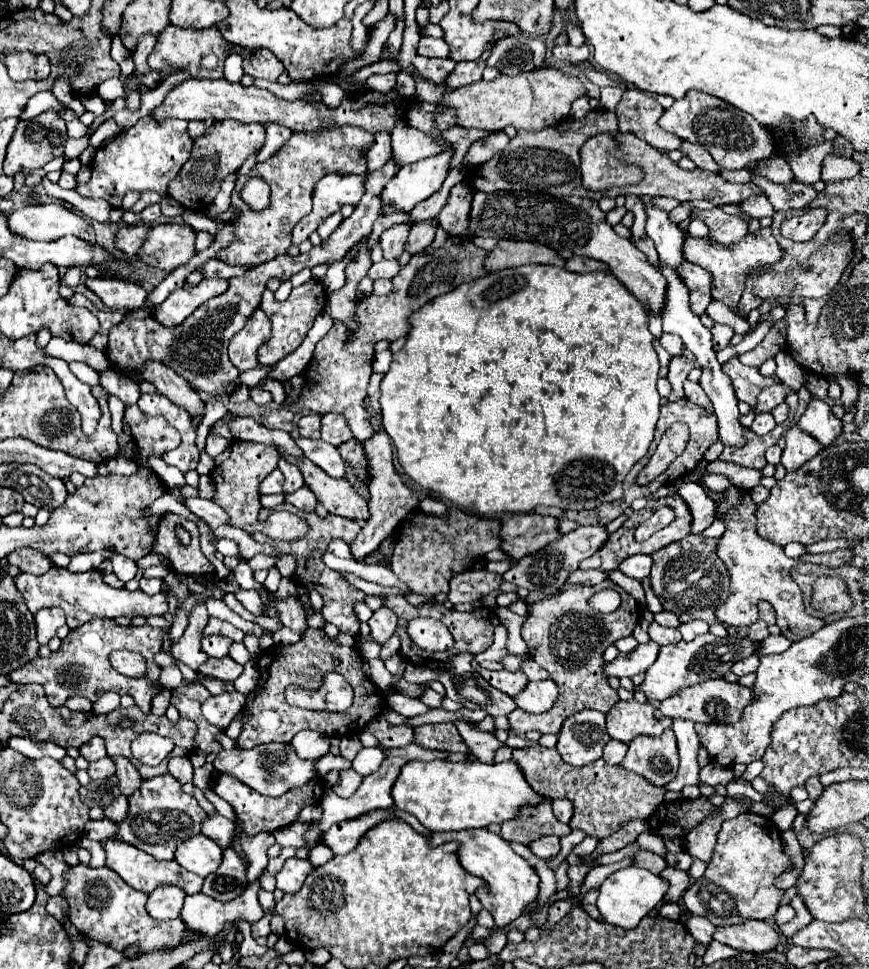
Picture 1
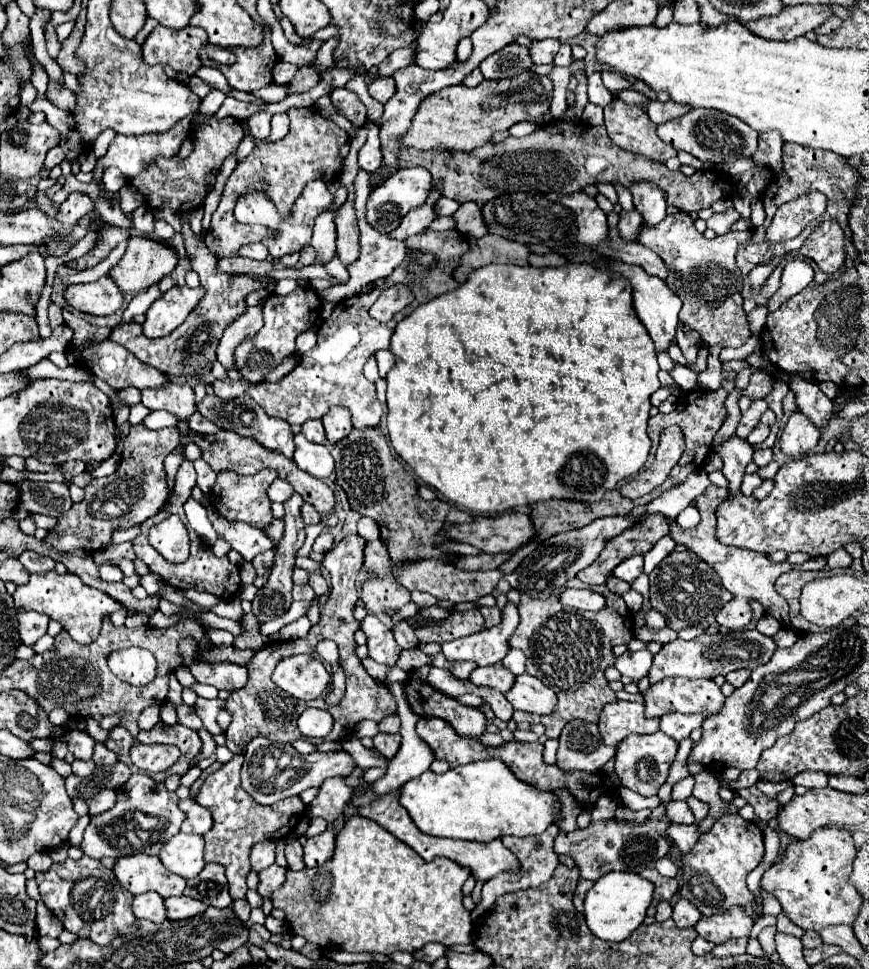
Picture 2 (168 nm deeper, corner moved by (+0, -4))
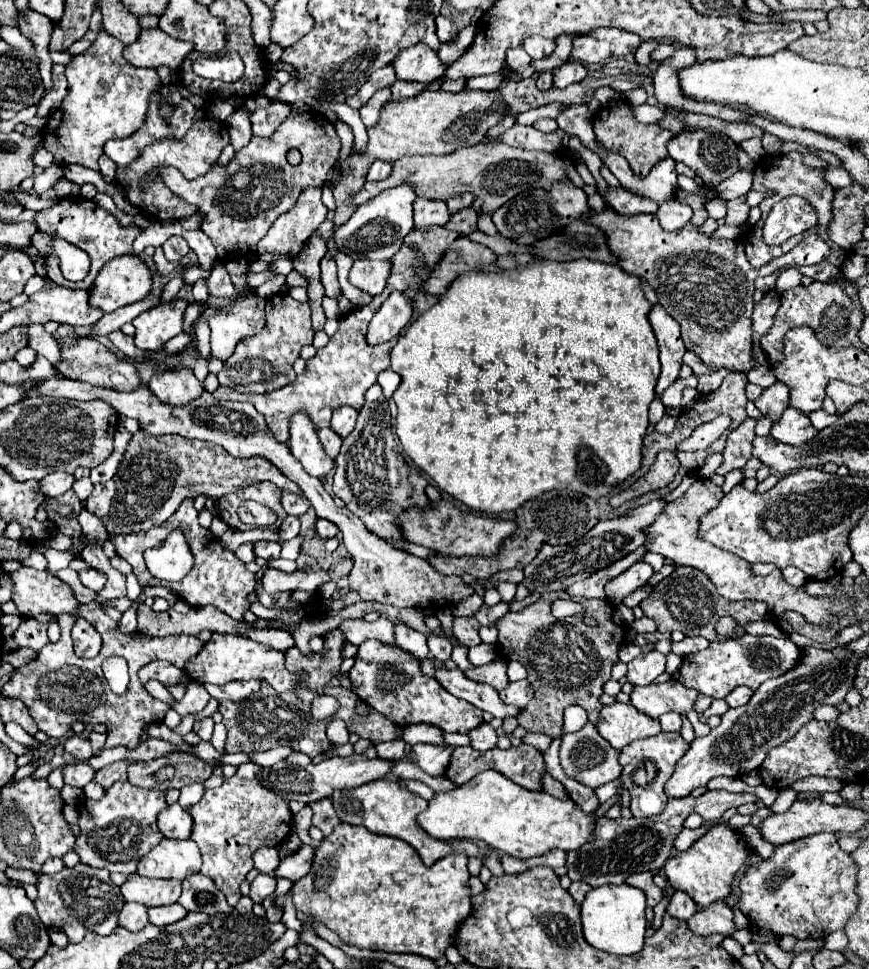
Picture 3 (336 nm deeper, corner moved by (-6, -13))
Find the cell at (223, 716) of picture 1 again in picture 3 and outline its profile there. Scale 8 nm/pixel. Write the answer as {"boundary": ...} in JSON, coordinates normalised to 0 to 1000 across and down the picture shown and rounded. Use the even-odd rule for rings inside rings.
{"boundary":[[[238,739],[238,741],[227,743],[227,745],[224,745],[224,749],[222,749],[222,753],[231,760],[231,764],[243,764],[243,760],[245,760],[245,749],[247,749],[245,741],[243,741],[243,739]]]}

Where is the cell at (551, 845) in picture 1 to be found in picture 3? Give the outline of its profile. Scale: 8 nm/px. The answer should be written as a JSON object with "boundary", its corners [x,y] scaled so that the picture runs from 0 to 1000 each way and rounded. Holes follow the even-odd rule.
{"boundary":[[[811,817],[807,824],[791,821],[791,824],[772,824],[768,826],[768,834],[758,842],[749,844],[710,844],[708,848],[701,844],[689,844],[685,848],[682,857],[682,867],[671,871],[664,877],[652,879],[652,898],[657,908],[671,908],[680,912],[682,916],[694,914],[694,912],[717,912],[724,904],[724,894],[726,902],[733,900],[751,900],[758,902],[758,898],[765,894],[770,883],[774,881],[774,869],[779,861],[786,857],[786,848],[793,840],[804,840],[811,846],[827,846],[834,836],[839,834],[850,834],[853,830],[869,828],[871,821],[867,819],[841,819],[841,817]]]}

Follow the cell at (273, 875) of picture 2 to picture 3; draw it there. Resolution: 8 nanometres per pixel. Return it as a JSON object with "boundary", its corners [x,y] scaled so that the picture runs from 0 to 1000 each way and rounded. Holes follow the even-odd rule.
{"boundary":[[[298,902],[291,912],[289,912],[289,929],[293,933],[300,933],[305,927],[314,925],[316,923],[316,904],[310,904],[310,902]]]}

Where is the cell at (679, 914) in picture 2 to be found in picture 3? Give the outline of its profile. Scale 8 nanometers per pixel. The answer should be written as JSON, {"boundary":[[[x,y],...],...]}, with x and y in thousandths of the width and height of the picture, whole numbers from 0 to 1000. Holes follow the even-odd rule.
{"boundary":[[[774,921],[772,927],[770,927],[770,937],[768,941],[774,945],[774,947],[781,947],[781,949],[793,949],[800,941],[802,941],[802,935],[800,931],[786,923],[786,921]]]}

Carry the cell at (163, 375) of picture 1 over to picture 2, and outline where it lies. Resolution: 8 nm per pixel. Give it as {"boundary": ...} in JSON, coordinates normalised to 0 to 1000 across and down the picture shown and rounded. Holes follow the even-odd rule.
{"boundary":[[[125,350],[86,358],[93,362],[93,377],[132,401],[169,401],[185,399],[188,395],[192,395],[192,389],[185,383],[176,381],[174,377],[167,377],[165,373],[158,373],[153,364]]]}

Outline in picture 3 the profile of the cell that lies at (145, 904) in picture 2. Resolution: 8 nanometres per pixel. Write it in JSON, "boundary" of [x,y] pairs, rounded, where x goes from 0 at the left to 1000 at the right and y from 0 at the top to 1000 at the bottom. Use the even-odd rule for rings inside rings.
{"boundary":[[[144,933],[139,943],[137,943],[137,956],[151,960],[151,962],[160,962],[171,954],[171,943],[169,943],[169,935],[162,933]]]}

